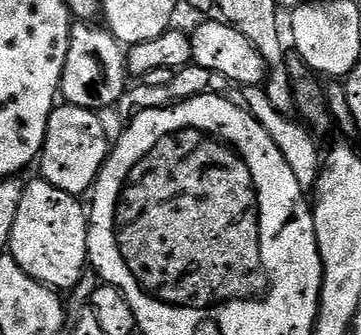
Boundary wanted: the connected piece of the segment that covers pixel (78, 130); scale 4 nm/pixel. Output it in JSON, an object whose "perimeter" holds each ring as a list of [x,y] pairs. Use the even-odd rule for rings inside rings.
{"perimeter":[[[67,103],[54,107],[53,113],[49,115],[47,130],[45,131],[45,145],[41,147],[39,165],[41,164],[40,175],[51,186],[59,186],[67,194],[80,197],[81,192],[88,193],[97,182],[97,176],[101,172],[101,167],[105,165],[105,159],[108,158],[111,151],[111,141],[107,134],[103,134],[103,122],[98,113],[87,110],[86,108],[76,108]]]}

